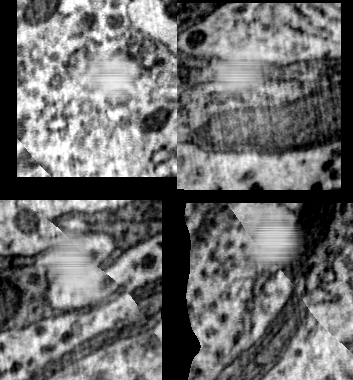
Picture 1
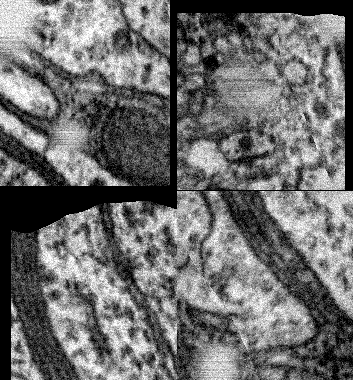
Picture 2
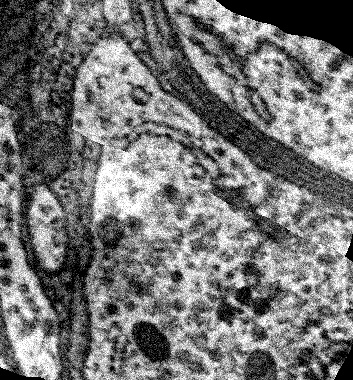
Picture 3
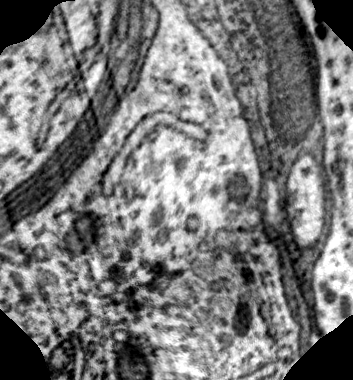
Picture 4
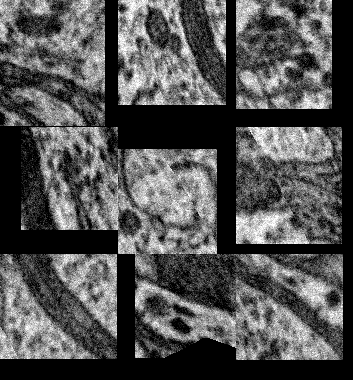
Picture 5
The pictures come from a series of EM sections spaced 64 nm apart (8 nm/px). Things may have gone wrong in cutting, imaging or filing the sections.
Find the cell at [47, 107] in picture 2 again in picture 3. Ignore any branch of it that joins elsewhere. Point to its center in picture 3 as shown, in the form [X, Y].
[45, 221]

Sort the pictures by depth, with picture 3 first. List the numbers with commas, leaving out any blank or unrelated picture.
3, 4, 1, 5, 2

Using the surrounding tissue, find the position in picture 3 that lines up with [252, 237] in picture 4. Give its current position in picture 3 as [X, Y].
[107, 272]

